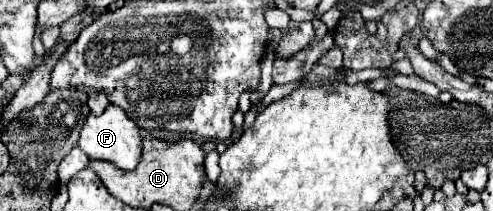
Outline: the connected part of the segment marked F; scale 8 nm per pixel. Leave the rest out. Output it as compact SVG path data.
M110 104L100 116L90 114L86 118L86 122L80 130L78 146L90 160L110 160L116 166L120 166L122 170L132 170L132 168L136 168L136 164L140 160L142 136L138 132L138 126L132 122L132 118L128 118L128 114L124 114L124 110Z

